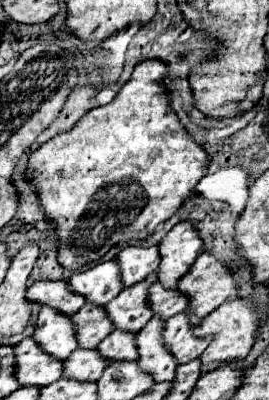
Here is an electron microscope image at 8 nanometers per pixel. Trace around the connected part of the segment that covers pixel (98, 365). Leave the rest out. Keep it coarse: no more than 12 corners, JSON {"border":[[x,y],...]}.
{"border":[[76,348],[66,358],[66,378],[98,380],[108,358],[98,348]]}

